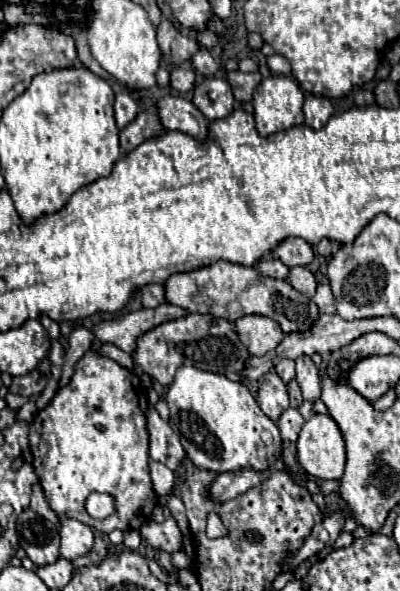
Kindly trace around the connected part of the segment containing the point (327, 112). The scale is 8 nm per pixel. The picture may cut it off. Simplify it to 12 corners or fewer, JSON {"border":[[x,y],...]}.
{"border":[[307,96],[305,124],[319,130],[333,116],[323,96]]}

